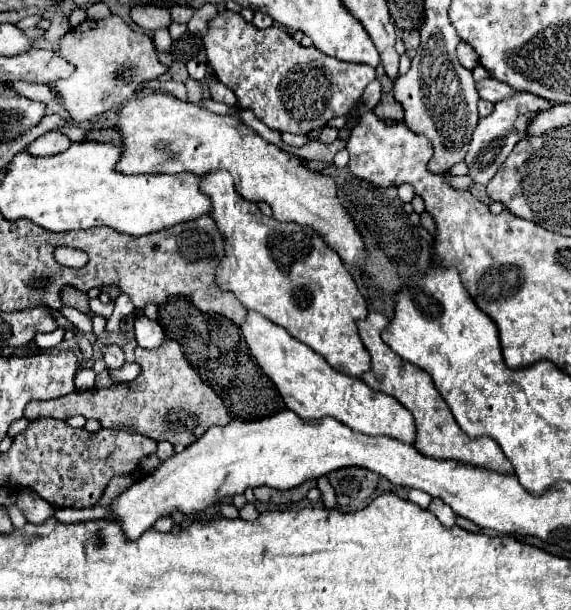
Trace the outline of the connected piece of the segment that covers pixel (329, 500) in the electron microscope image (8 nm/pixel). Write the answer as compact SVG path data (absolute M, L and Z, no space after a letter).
M323 476L323 478L317 480L317 488L319 488L321 494L323 494L323 504L325 504L325 508L333 508L333 506L335 506L335 492L333 492L333 486L327 482L327 476Z

